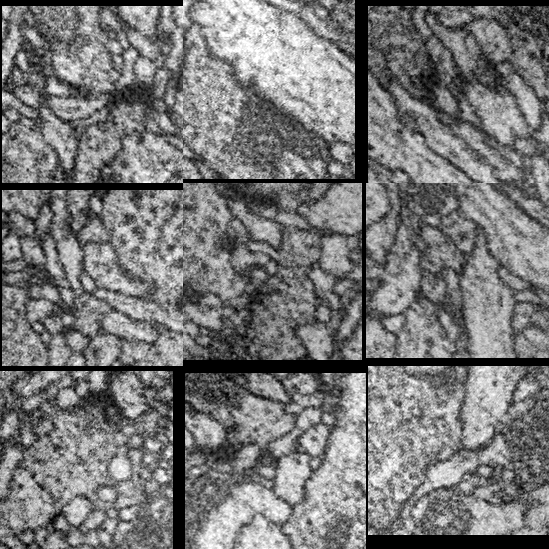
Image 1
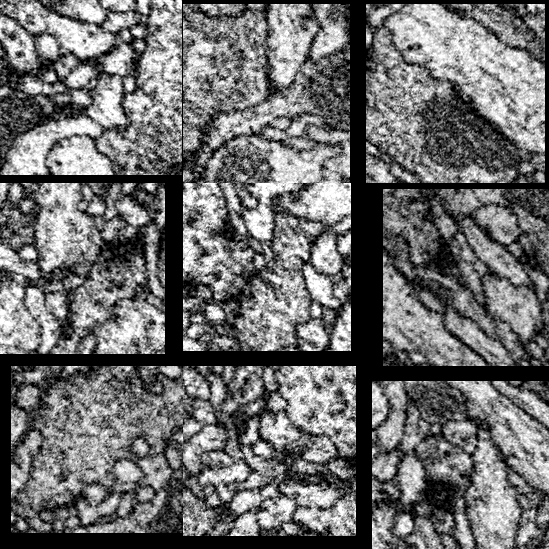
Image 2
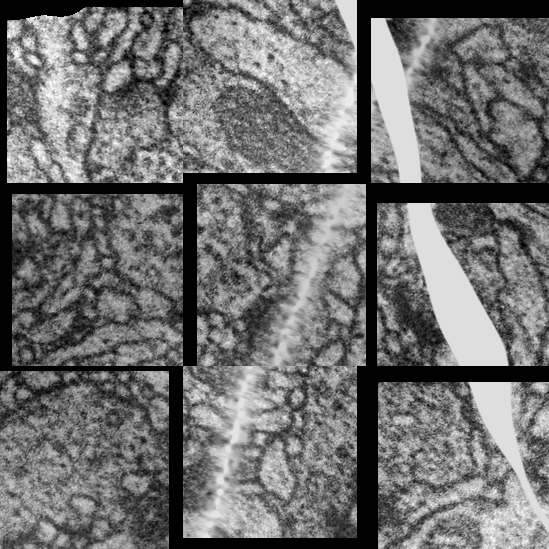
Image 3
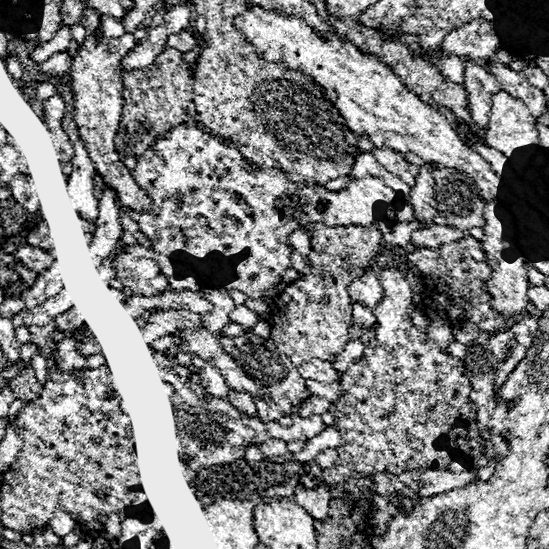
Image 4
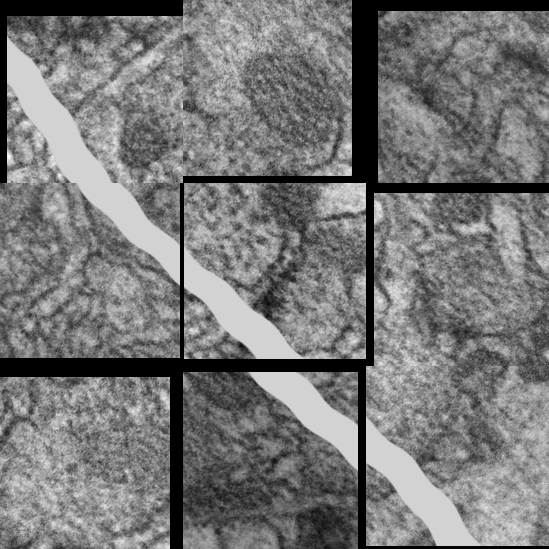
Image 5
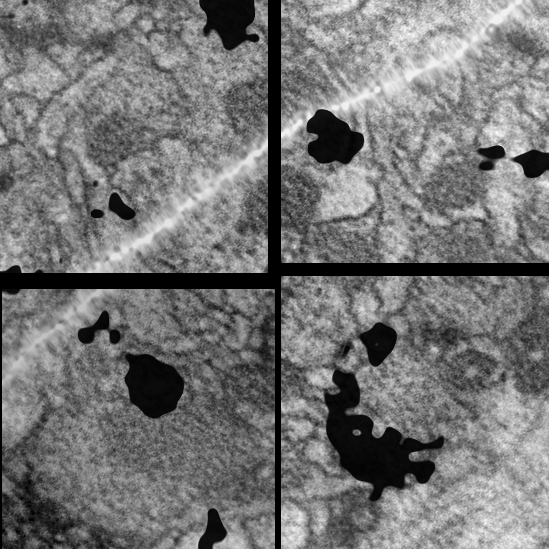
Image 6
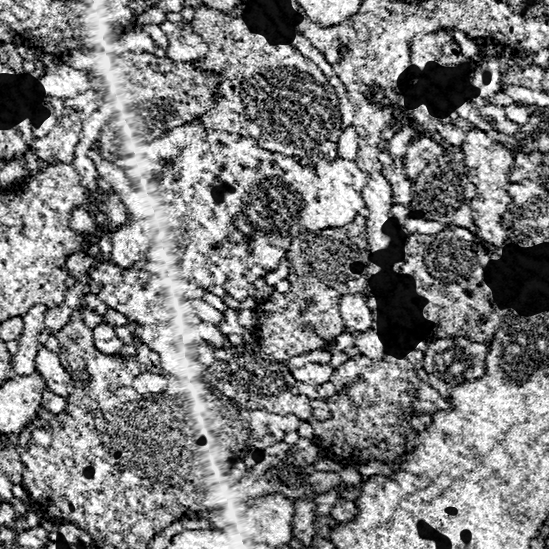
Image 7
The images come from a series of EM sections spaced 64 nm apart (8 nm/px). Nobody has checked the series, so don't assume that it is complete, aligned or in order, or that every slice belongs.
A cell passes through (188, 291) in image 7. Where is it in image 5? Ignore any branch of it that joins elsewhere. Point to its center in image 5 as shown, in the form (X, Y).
(159, 288)

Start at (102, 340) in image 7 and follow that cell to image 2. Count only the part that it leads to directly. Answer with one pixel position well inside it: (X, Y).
(246, 526)

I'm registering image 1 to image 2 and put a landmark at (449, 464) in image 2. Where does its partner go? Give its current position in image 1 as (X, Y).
(444, 258)

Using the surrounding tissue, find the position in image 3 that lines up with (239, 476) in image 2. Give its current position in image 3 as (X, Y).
(54, 333)

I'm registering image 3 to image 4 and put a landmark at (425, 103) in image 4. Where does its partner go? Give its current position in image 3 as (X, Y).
(430, 113)

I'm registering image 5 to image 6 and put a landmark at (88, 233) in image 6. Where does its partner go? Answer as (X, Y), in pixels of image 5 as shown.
(87, 231)

